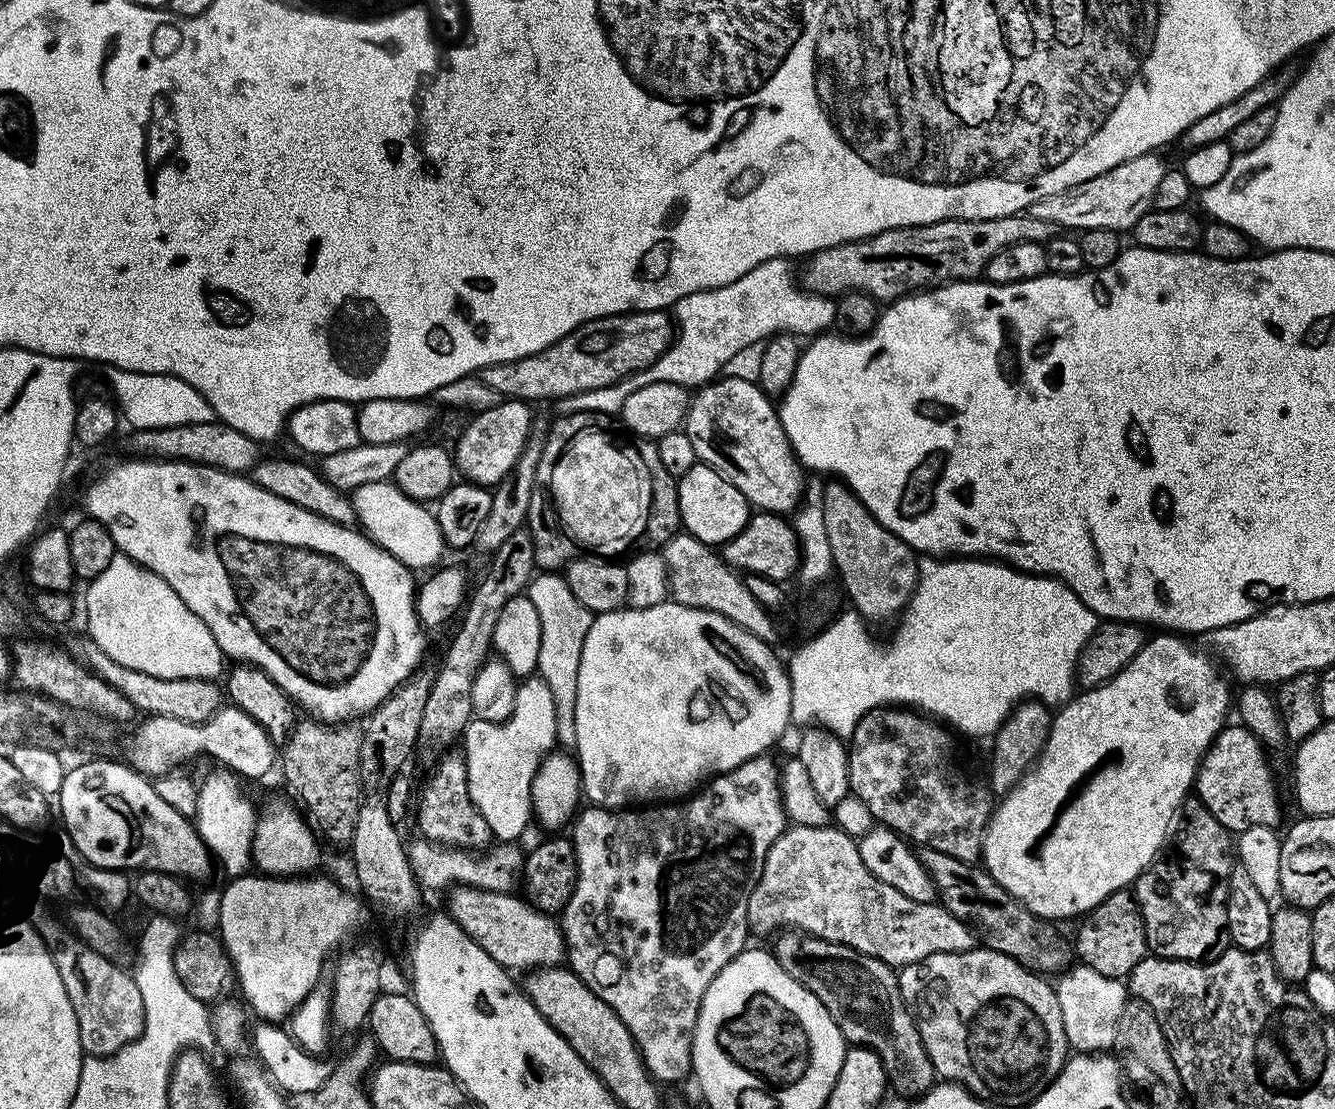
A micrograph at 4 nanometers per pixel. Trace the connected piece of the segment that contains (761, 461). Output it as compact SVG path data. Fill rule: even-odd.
M740 376L716 378L704 387L697 387L688 406L688 417L684 419L682 431L688 437L697 461L708 464L722 474L738 490L742 490L753 509L761 512L792 514L801 507L800 495L804 492L805 469L792 448L781 413L774 405L773 397L760 389L755 379L743 380Z

